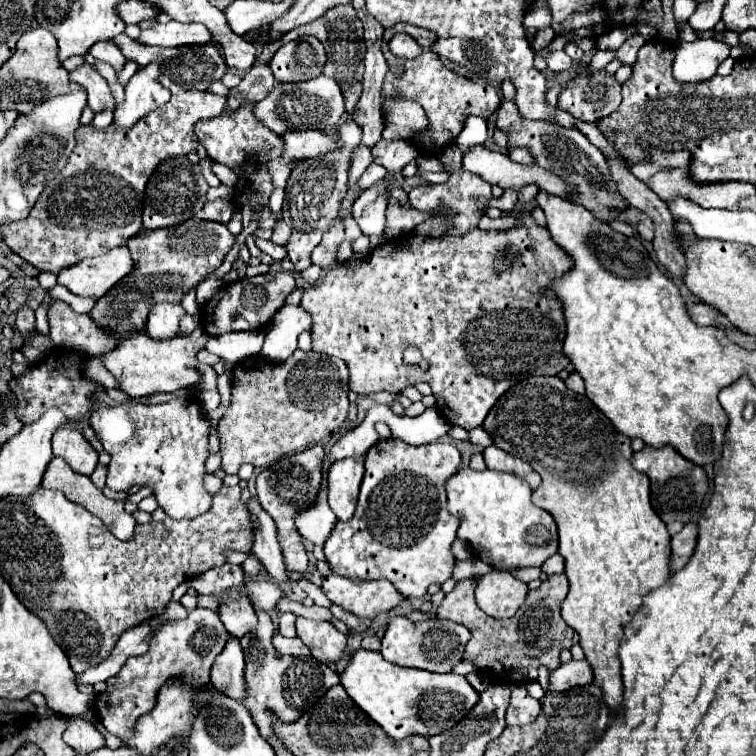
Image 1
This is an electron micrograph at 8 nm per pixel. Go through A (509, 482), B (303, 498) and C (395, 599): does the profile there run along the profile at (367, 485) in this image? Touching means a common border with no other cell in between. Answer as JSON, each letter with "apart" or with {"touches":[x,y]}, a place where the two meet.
{"A":{"touches":[446,504]},"B":"apart","C":{"touches":[371,580]}}

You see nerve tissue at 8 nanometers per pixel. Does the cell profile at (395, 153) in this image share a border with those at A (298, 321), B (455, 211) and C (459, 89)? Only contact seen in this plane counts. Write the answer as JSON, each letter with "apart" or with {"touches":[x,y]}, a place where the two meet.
{"A":"apart","B":"apart","C":{"touches":[415,147]}}

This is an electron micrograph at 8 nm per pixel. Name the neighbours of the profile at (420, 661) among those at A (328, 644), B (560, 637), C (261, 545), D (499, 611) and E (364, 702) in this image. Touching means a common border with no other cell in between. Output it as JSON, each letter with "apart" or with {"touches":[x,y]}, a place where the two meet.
{"A":"apart","B":{"touches":[464,627]},"C":"apart","D":"apart","E":{"touches":[411,667]}}

